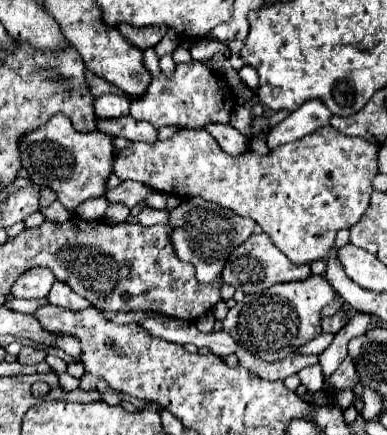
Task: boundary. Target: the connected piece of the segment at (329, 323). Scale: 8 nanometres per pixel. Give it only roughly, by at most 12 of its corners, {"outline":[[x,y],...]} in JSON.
{"outline":[[346,310],[322,318],[322,332],[336,334],[346,322]]}

